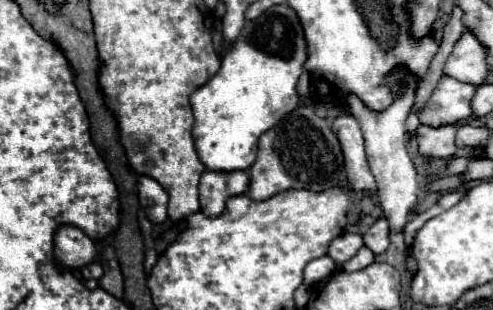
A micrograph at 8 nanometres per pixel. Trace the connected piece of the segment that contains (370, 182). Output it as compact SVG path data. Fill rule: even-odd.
M341 115L333 121L333 131L341 143L345 157L345 173L351 191L375 189L375 179L369 171L363 135L357 119L353 115Z

